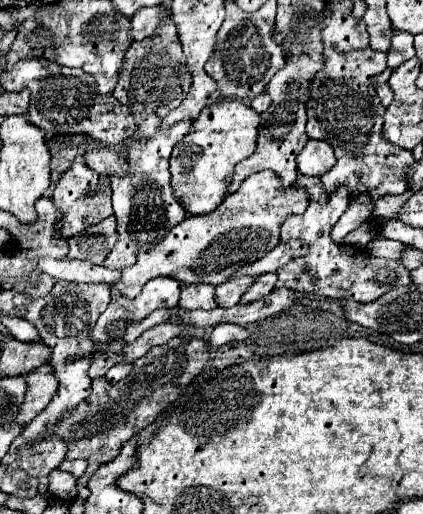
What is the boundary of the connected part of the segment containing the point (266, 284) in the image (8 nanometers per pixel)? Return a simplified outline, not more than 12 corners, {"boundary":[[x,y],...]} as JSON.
{"boundary":[[256,276],[240,302],[264,298],[272,292],[276,276]]}

